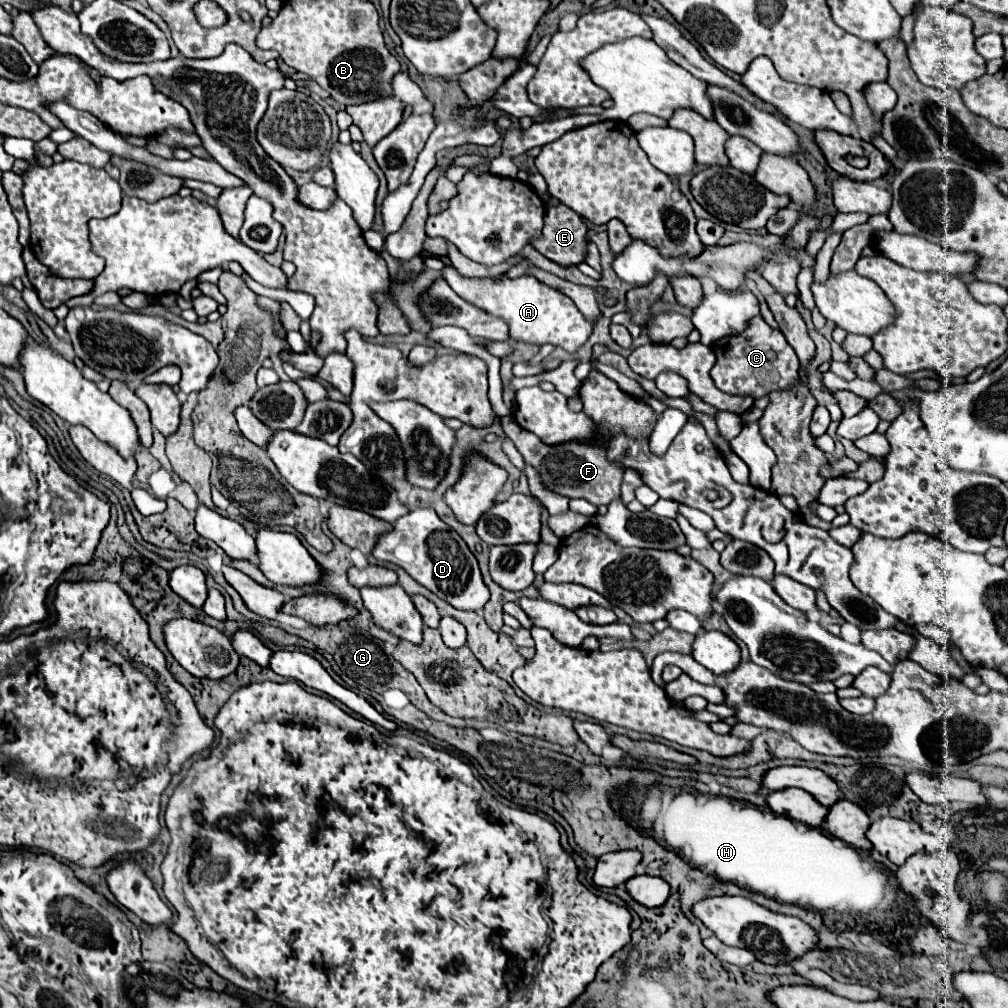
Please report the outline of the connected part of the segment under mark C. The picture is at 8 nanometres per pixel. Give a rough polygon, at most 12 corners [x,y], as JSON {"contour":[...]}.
{"contour":[[762,317],[716,341],[710,375],[760,399],[800,383],[800,359]]}

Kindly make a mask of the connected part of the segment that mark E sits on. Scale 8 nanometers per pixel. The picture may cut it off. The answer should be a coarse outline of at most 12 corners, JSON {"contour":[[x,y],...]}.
{"contour":[[566,205],[548,207],[532,245],[560,265],[586,255],[586,225]]}

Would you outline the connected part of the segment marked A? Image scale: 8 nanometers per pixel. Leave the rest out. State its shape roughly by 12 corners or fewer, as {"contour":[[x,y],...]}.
{"contour":[[532,275],[442,277],[502,319],[510,341],[576,353],[592,323]]}

